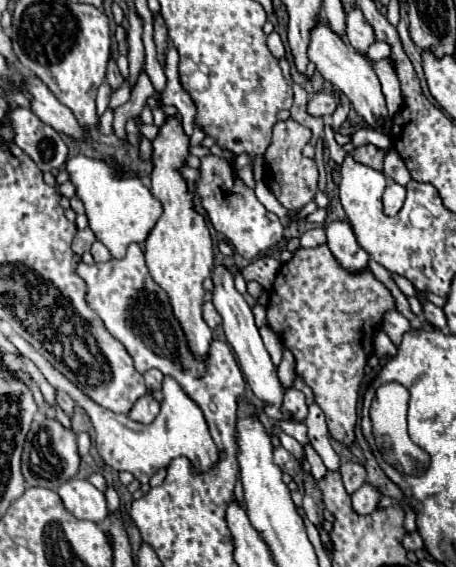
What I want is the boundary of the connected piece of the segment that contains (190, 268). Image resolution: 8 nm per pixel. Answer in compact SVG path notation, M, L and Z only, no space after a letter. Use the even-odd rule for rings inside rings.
M167 115L159 127L153 143L153 171L151 171L151 193L163 205L163 215L151 229L145 241L145 259L151 277L169 293L173 301L173 313L189 337L193 353L205 355L209 351L211 329L201 317L203 307L203 279L211 275L213 267L213 241L203 215L195 211L195 199L189 193L187 181L181 175L181 167L189 157L189 135L183 131L179 115Z

